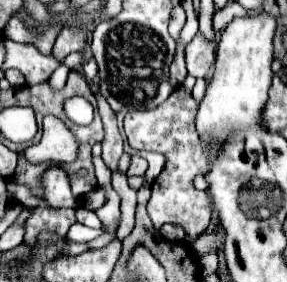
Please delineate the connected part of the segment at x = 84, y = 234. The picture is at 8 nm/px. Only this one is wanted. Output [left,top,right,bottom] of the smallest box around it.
[68,223,104,241]

